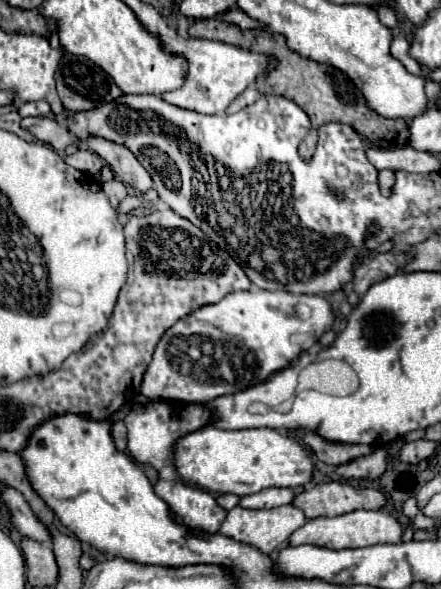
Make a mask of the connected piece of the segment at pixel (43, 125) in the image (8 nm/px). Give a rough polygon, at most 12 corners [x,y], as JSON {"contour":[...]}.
{"contour":[[29,116],[21,126],[35,138],[65,150],[73,136],[55,118]]}

